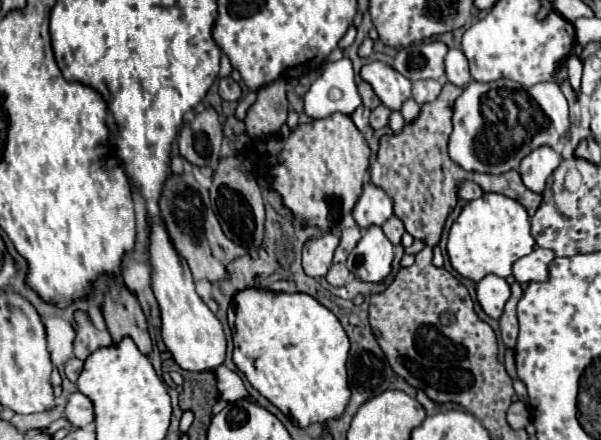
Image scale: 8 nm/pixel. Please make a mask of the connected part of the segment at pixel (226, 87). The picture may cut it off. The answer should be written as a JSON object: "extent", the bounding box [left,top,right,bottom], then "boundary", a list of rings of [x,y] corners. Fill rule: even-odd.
{"extent":[220,77,242,101],"boundary":[[[226,77],[226,79],[220,79],[220,97],[224,101],[238,101],[242,91],[240,91],[240,85],[232,79],[232,77]]]}

